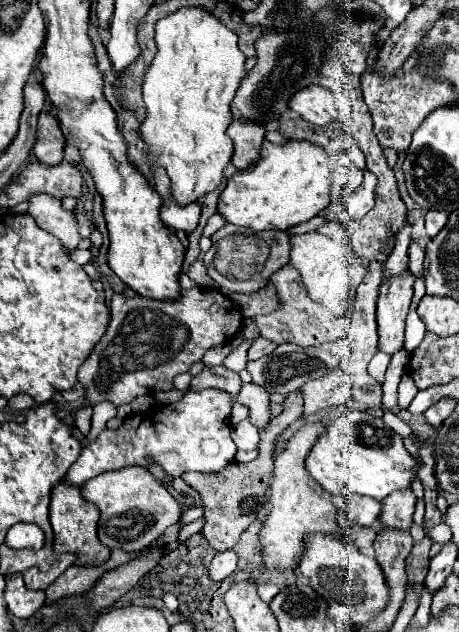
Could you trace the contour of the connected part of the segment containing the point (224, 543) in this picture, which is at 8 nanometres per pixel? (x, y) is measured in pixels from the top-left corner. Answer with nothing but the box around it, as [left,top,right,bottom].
[182,392,302,550]

